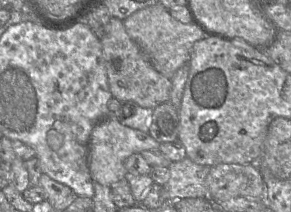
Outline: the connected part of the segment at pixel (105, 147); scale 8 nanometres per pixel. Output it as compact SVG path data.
M105 118L95 125L89 140L89 170L93 181L111 187L127 178L126 159L145 150L159 150L160 143L149 133L123 125L119 118Z

